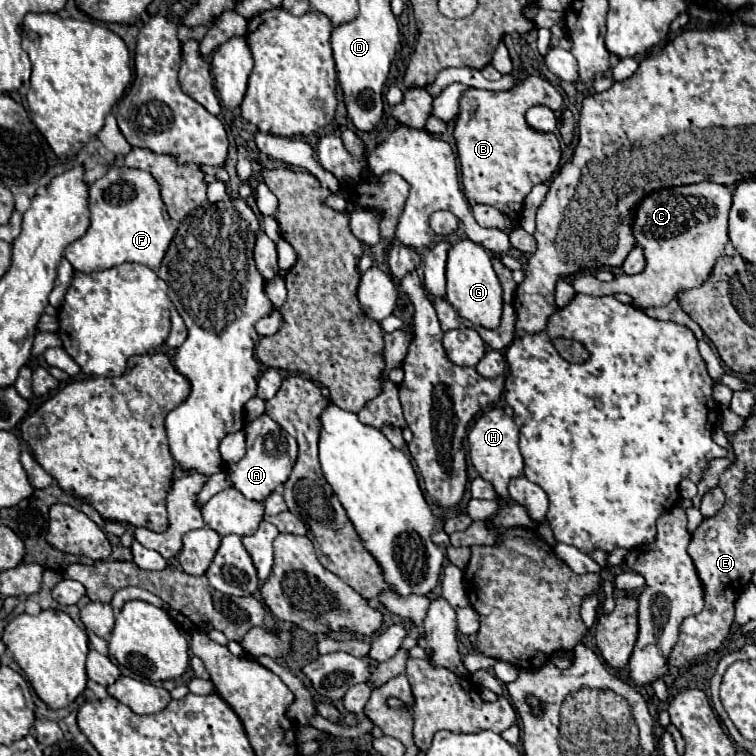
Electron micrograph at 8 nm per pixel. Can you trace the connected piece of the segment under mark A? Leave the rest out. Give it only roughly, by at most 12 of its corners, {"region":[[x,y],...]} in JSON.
{"region":[[266,414],[248,422],[246,456],[228,468],[244,498],[286,482],[298,444]]}

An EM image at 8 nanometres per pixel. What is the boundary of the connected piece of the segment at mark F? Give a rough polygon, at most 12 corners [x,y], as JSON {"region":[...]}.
{"region":[[112,166],[64,258],[156,270],[174,228],[152,174]]}

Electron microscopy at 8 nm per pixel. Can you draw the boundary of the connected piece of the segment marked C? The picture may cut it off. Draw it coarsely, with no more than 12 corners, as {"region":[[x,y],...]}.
{"region":[[672,186],[636,206],[636,308],[702,286],[728,240],[732,192]]}

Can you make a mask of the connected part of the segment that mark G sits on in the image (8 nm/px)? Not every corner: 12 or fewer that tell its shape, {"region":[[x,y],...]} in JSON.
{"region":[[450,246],[446,300],[472,324],[498,328],[502,288],[490,252]]}

